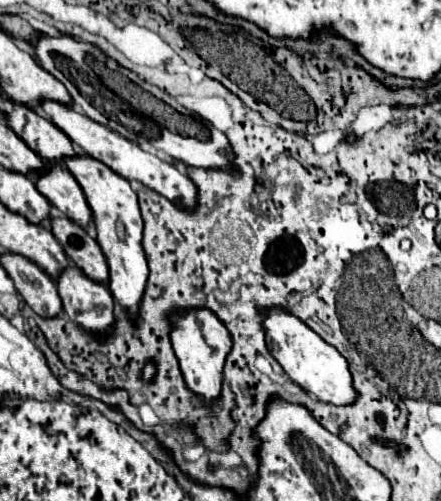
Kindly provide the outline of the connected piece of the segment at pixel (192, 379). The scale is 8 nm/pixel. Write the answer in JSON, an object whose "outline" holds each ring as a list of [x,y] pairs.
{"outline":[[[179,309],[167,315],[167,321],[171,325],[171,345],[175,351],[175,357],[179,359],[179,367],[183,373],[183,379],[187,387],[195,393],[199,393],[203,399],[211,401],[219,395],[221,391],[221,373],[223,373],[223,363],[227,353],[231,351],[233,339],[227,327],[217,319],[217,315],[207,309]]]}

